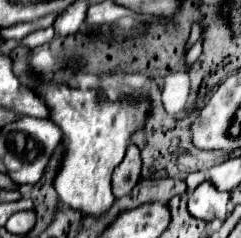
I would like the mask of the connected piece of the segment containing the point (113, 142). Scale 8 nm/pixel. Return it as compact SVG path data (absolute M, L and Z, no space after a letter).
M56 82L42 84L38 94L46 100L52 120L64 132L66 156L54 180L60 202L78 210L82 216L104 216L116 200L110 188L112 170L122 162L134 130L144 124L150 104L144 98L120 104L118 100L98 98L96 90L74 90Z

